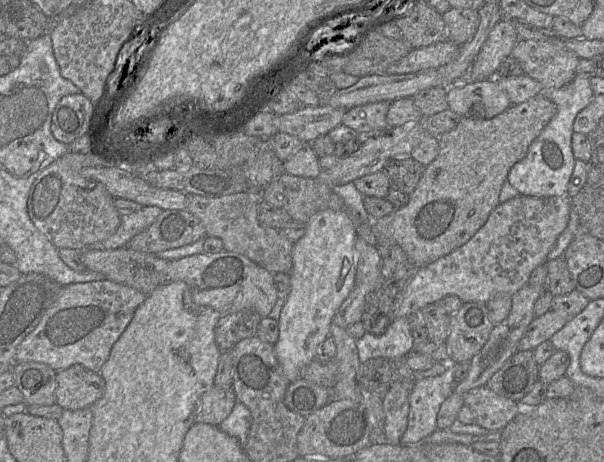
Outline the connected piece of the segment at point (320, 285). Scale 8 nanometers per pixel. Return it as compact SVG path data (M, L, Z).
M325 209L306 222L305 234L294 244L293 266L290 271L290 291L278 319L279 337L273 344L274 353L289 383L302 378L304 368L314 359L317 347L330 337L333 317L356 284L356 250L358 237L354 224L346 211Z

